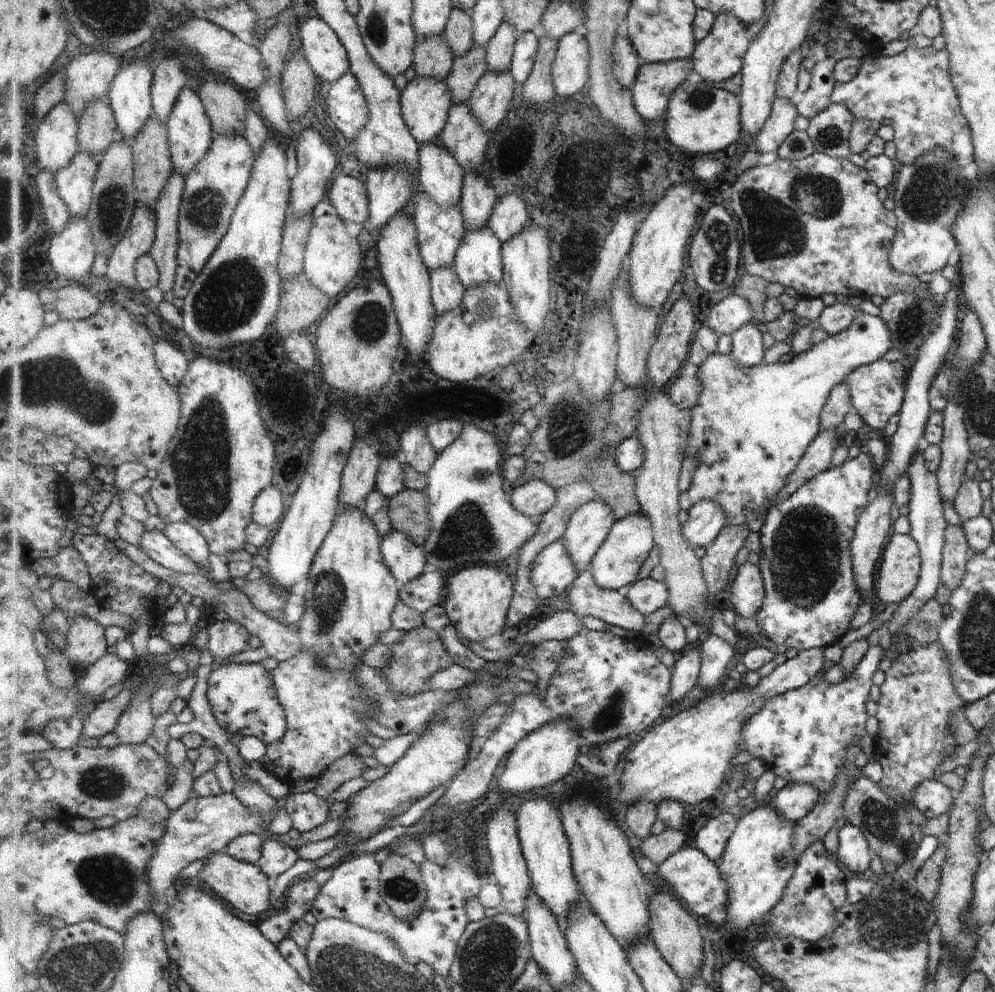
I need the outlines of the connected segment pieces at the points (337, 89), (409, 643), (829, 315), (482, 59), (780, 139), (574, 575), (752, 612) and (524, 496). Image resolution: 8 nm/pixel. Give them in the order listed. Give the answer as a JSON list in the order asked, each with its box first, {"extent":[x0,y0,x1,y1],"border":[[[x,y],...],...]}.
[{"extent":[323,71,371,140],"border":[[[351,71],[330,84],[324,95],[323,111],[329,114],[345,140],[357,138],[359,132],[371,122],[367,98]]]},{"extent":[382,625,455,696],"border":[[[425,625],[405,631],[401,642],[399,644],[395,642],[391,646],[391,650],[393,650],[391,660],[382,670],[383,674],[385,674],[385,680],[389,680],[393,684],[393,690],[397,694],[407,694],[407,696],[421,694],[421,692],[428,690],[427,684],[431,682],[431,678],[439,670],[445,670],[445,668],[455,664],[455,658],[445,650],[445,644],[443,644],[441,636]]]},{"extent":[817,298,878,336],"border":[[[857,298],[846,304],[835,302],[830,306],[823,306],[817,320],[817,326],[828,336],[834,336],[845,330],[853,320],[855,310],[872,316],[878,316],[878,308],[875,307],[869,298]]]},{"extent":[445,46,488,105],"border":[[[474,46],[467,56],[454,60],[452,73],[445,80],[453,105],[468,104],[477,84],[488,73],[486,48]]]},{"extent":[752,98,799,154],"border":[[[776,98],[768,122],[765,122],[763,130],[754,137],[752,149],[759,154],[777,153],[783,142],[795,132],[795,122],[799,116],[797,107],[791,100]]]},{"extent":[531,539,580,600],"border":[[[563,539],[547,546],[535,560],[531,582],[541,600],[563,594],[580,576],[575,560],[571,558]]]},{"extent":[731,563,766,619],"border":[[[744,563],[735,572],[731,586],[734,611],[743,618],[754,619],[766,596],[761,568],[758,564]]]},{"extent":[511,480,557,517],"border":[[[533,480],[520,487],[512,487],[511,502],[526,517],[545,515],[555,504],[557,494],[547,482]]]}]

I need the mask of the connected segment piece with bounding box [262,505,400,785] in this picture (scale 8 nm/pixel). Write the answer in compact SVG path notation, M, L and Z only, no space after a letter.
M345 505L339 507L337 514L336 522L309 574L310 586L304 594L304 613L298 631L303 650L297 656L281 661L272 673L277 700L285 710L288 730L282 740L267 745L262 763L266 770L288 785L303 779L318 780L337 760L347 754L357 754L355 748L367 744L365 737L373 735L365 724L365 720L369 720L365 710L369 710L371 702L365 700L365 688L353 678L353 670L363 666L361 656L369 652L371 646L380 643L379 636L393 629L391 616L400 600L399 584L385 564L380 550L383 536L377 532L371 518L365 516L364 511Z

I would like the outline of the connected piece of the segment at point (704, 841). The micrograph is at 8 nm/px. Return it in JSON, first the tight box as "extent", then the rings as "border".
{"extent":[695,812,737,862],"border":[[[719,812],[711,815],[705,824],[695,834],[696,849],[713,862],[723,857],[729,838],[737,829],[737,818],[729,812]]]}

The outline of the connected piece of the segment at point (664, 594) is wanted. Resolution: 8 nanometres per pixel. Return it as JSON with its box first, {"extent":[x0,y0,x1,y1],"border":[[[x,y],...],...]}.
{"extent":[625,577,670,616],"border":[[[648,577],[631,585],[625,596],[637,612],[647,616],[668,605],[670,591],[665,582]]]}

